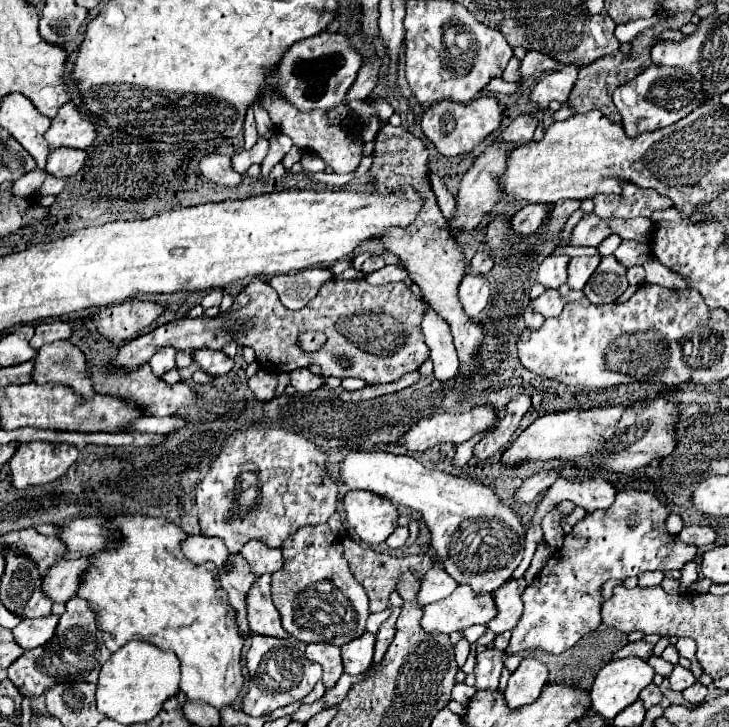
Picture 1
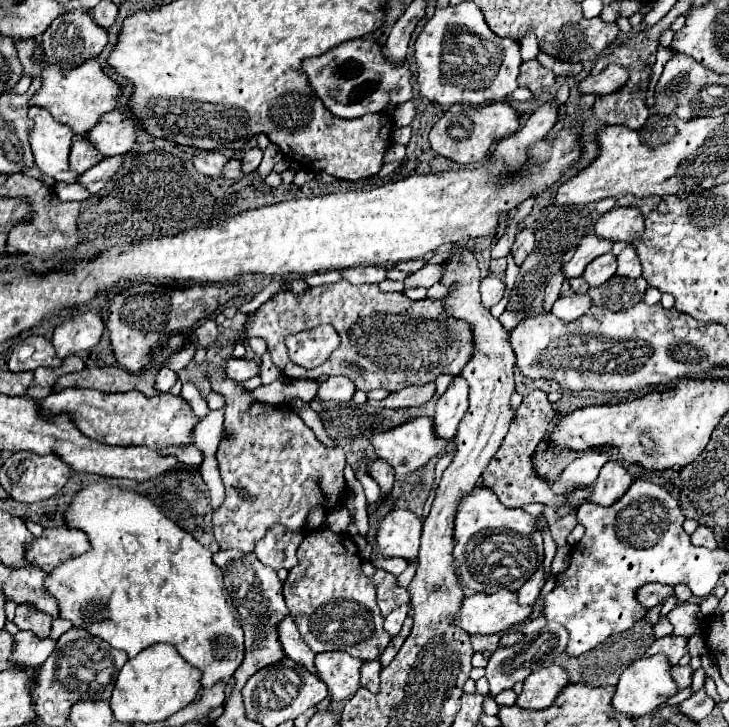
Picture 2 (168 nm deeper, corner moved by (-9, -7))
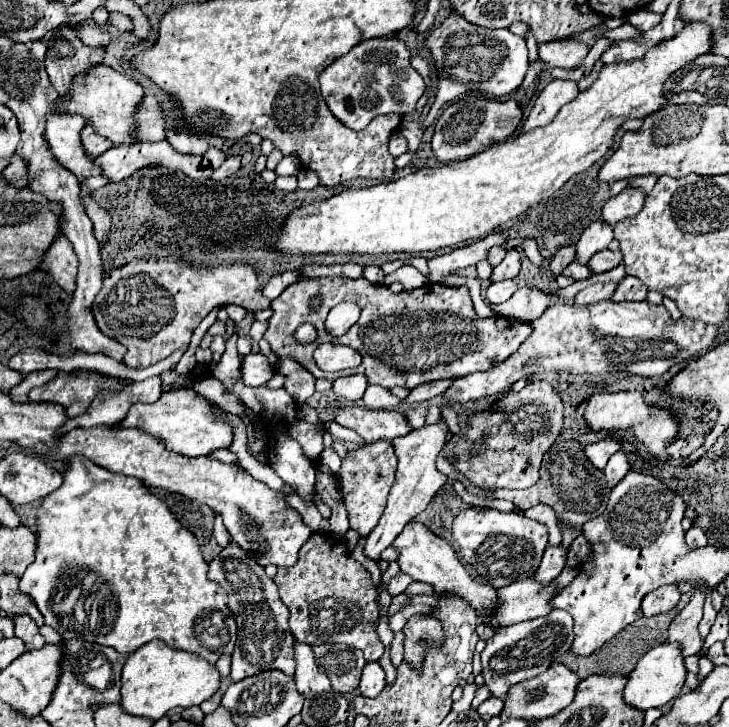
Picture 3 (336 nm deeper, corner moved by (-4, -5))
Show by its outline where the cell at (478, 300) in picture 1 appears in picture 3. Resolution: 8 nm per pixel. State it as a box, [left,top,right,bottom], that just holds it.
[485,281,519,303]

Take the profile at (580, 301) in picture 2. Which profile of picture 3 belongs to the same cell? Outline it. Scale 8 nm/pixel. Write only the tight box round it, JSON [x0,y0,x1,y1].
[575,281,617,305]

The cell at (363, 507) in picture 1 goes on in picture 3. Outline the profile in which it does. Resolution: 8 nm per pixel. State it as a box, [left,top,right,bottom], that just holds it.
[393,521,497,623]

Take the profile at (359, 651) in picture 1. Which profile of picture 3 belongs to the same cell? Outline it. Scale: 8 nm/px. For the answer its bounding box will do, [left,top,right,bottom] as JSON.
[359,661,385,697]

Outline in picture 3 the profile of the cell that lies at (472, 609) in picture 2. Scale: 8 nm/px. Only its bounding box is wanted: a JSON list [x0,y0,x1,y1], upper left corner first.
[493,579,559,627]

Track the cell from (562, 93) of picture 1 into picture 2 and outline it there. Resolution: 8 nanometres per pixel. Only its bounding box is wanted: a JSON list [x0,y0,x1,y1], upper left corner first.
[578,65,628,95]

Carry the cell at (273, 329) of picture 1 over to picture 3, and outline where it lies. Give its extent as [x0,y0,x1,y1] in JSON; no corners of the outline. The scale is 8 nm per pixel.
[265,277,531,389]

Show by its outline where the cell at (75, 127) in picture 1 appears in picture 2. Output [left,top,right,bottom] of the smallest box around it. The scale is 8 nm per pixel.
[82,111,134,155]

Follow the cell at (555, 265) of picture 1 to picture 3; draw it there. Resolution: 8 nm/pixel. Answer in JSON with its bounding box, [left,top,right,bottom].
[577,221,613,265]

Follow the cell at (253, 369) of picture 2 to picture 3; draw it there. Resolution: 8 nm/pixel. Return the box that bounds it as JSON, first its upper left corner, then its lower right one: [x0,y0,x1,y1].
[241,353,275,387]

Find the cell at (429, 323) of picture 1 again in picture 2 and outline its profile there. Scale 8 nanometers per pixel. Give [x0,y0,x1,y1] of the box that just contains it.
[434,375,468,439]

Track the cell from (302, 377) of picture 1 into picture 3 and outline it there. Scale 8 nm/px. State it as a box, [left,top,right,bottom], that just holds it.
[333,373,367,401]

